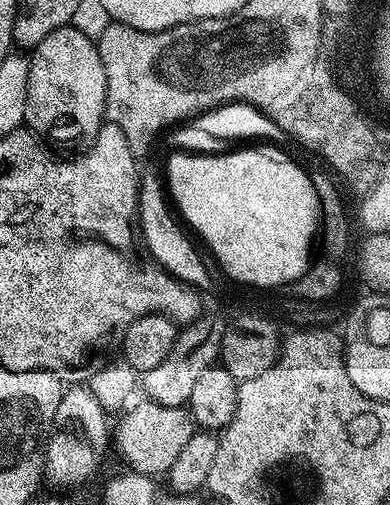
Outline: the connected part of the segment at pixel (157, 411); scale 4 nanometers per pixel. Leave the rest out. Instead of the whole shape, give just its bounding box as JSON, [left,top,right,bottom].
[114,400,198,475]

